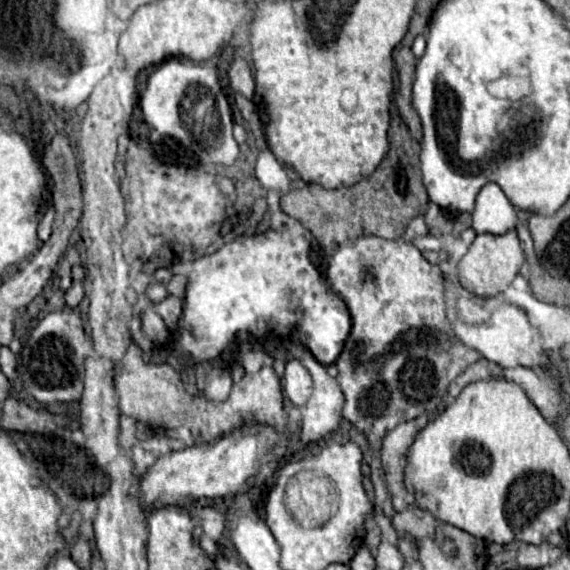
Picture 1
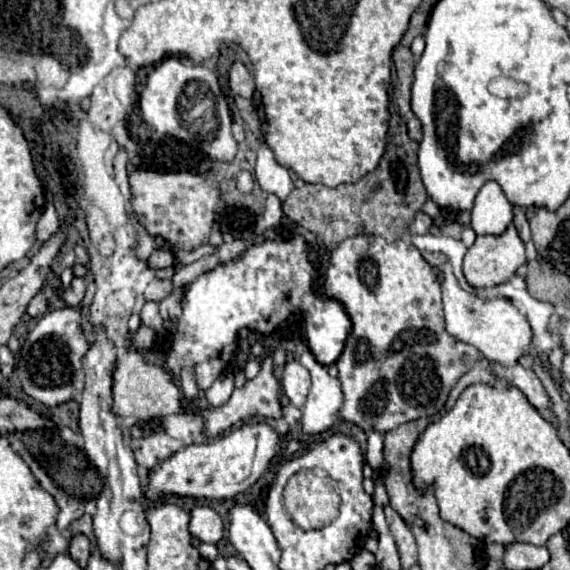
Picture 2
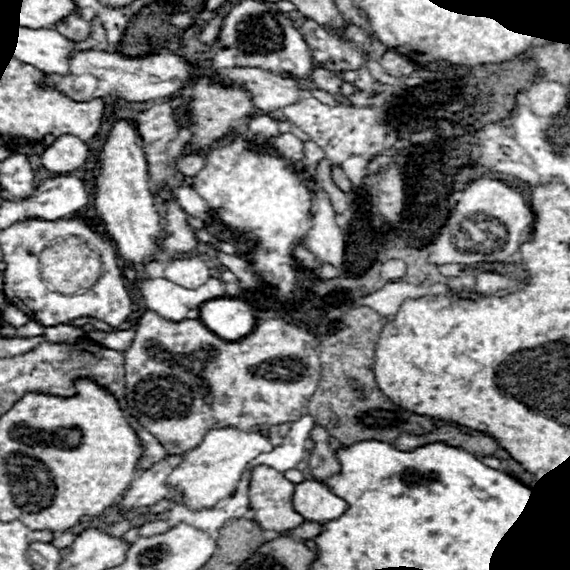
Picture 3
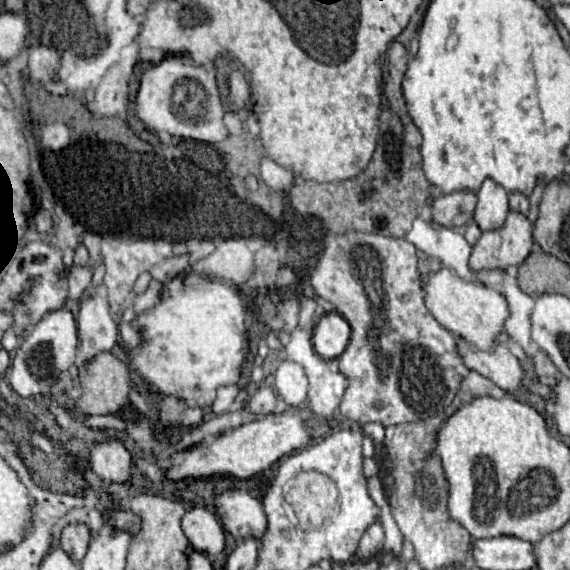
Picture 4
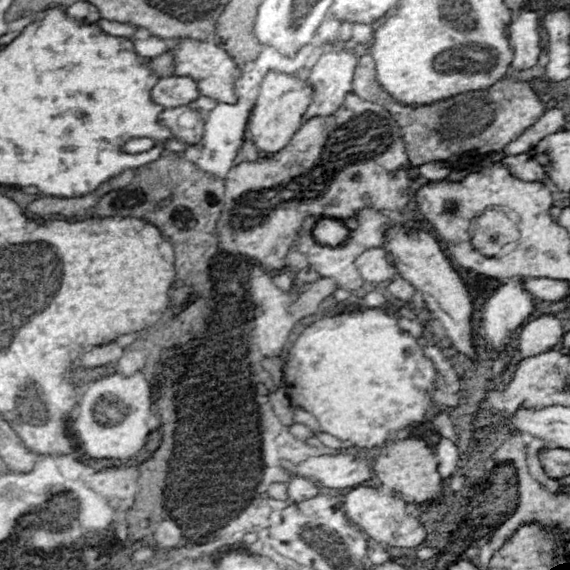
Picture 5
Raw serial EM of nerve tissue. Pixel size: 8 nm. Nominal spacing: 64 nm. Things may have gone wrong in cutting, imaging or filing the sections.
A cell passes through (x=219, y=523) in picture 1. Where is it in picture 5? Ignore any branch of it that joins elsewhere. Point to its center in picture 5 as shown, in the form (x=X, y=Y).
(x=541, y=333)

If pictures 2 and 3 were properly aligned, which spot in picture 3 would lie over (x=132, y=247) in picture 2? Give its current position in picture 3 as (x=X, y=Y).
(x=354, y=143)

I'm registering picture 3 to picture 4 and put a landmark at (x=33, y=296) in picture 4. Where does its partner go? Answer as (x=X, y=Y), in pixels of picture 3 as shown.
(x=327, y=36)

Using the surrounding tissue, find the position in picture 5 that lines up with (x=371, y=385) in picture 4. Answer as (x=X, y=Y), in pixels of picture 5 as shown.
(x=373, y=187)

